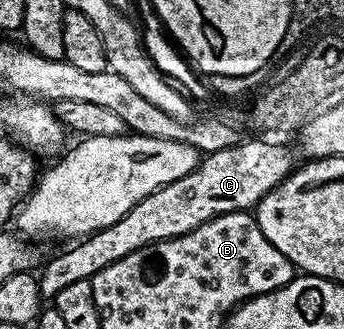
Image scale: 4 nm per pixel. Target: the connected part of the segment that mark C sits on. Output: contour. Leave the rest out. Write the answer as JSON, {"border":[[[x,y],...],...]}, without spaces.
{"border":[[[251,139],[242,140],[223,151],[206,154],[187,175],[145,196],[119,223],[88,234],[72,244],[75,246],[61,252],[49,263],[47,261],[41,274],[42,296],[54,298],[68,284],[90,280],[103,267],[151,242],[189,234],[195,227],[202,226],[220,214],[256,208],[263,195],[291,174],[295,162],[285,146],[271,143],[269,139]]]}

